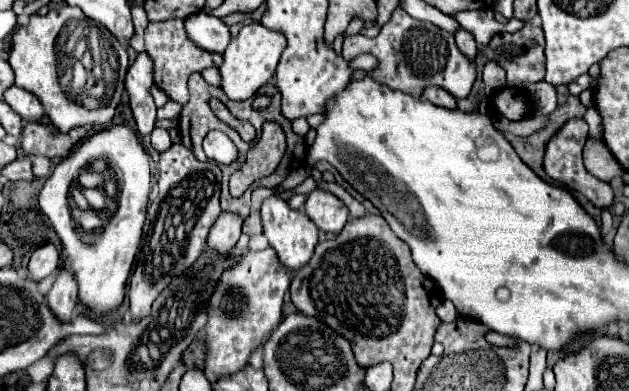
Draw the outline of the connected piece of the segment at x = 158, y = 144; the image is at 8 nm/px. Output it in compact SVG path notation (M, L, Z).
M155 128L153 134L151 134L151 146L157 150L157 152L163 152L171 146L171 138L167 134L165 128Z

